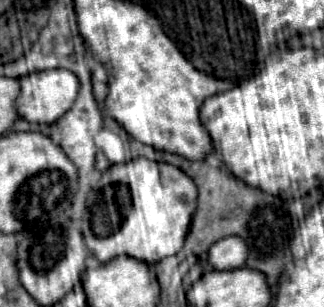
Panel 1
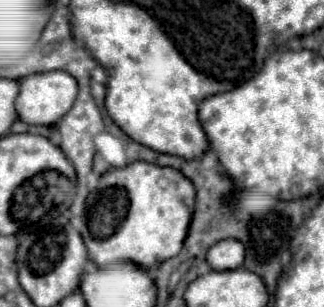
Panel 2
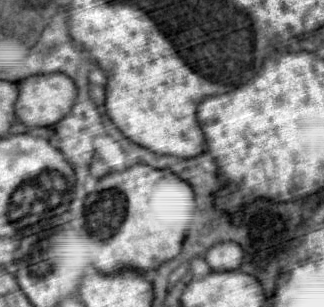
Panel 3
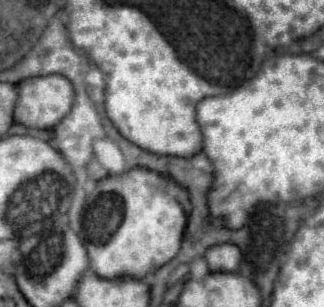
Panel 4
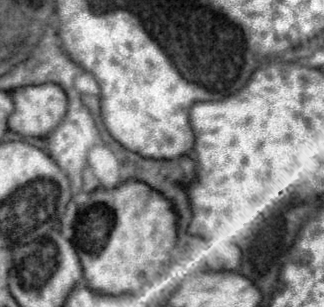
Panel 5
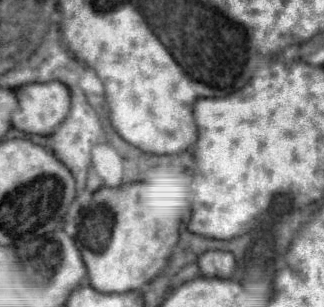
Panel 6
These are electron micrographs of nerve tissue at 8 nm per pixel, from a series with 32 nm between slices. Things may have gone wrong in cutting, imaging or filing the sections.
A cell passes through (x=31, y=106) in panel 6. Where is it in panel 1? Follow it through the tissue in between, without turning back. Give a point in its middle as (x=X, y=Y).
(x=44, y=97)

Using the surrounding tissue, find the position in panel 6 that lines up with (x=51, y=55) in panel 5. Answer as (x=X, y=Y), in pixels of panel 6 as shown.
(x=55, y=51)

